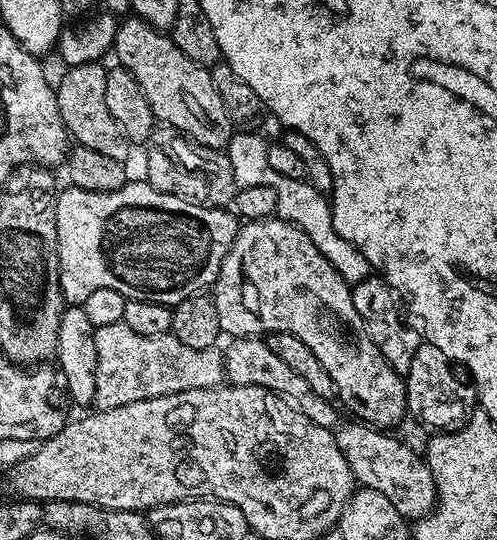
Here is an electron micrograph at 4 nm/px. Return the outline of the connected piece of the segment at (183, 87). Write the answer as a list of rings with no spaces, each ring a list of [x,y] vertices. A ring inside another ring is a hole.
[[[126,16],[117,26],[111,53],[117,56],[116,64],[133,72],[143,95],[147,95],[147,103],[151,103],[154,118],[162,126],[177,129],[203,147],[224,150],[228,146],[235,130],[219,91],[215,91],[212,72],[195,59],[187,59],[168,32],[152,29],[139,16]]]

